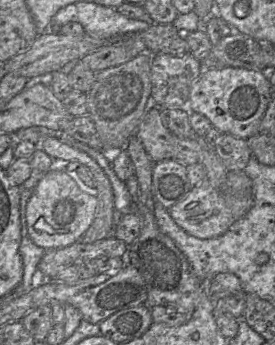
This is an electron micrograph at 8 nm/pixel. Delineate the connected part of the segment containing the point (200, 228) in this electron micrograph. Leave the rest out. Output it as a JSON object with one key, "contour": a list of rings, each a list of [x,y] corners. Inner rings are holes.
{"contour":[[[244,170],[227,171],[222,189],[213,188],[207,179],[192,186],[183,200],[168,209],[173,221],[186,233],[199,238],[210,239],[225,233],[239,218],[244,216],[253,204],[253,184]]]}

